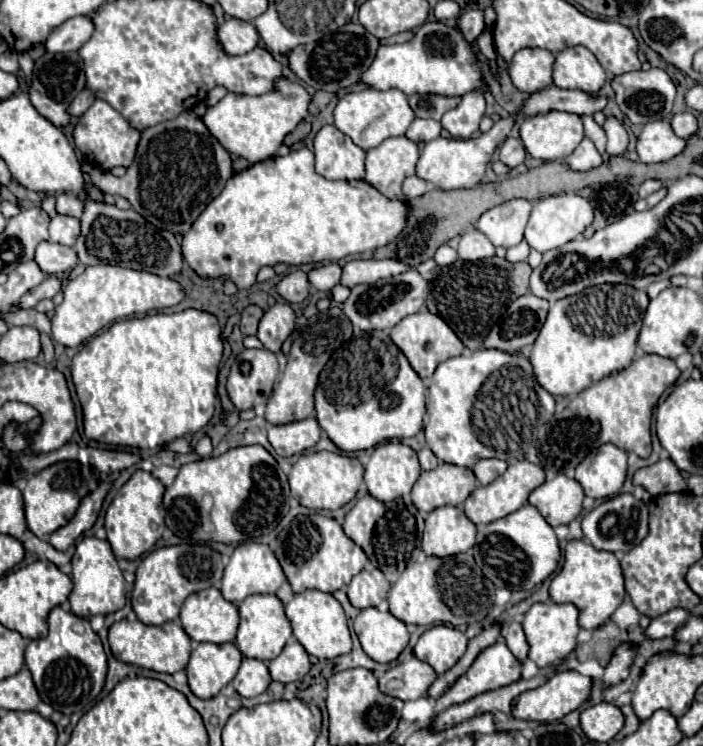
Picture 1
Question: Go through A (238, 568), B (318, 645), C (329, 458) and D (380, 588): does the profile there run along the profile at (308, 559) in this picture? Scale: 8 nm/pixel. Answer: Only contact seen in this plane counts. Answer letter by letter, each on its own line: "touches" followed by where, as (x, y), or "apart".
A: touches (278, 562)
B: touches (316, 590)
C: touches (317, 510)
D: touches (354, 576)

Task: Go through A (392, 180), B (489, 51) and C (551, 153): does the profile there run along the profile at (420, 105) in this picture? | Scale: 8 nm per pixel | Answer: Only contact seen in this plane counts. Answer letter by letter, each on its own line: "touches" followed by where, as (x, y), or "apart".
A: apart
B: apart
C: apart

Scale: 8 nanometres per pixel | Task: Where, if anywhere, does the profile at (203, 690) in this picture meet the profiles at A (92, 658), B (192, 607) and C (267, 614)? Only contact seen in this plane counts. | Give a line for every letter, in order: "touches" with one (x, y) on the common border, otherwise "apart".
A: apart
B: touches (213, 642)
C: touches (238, 648)

